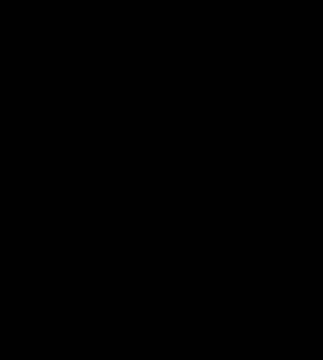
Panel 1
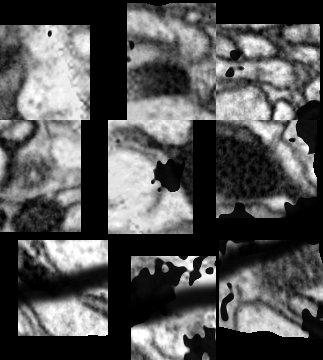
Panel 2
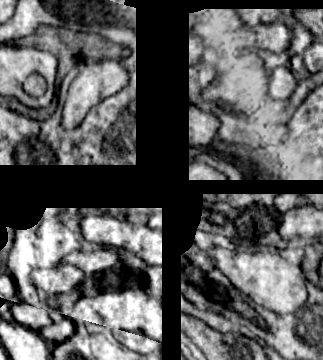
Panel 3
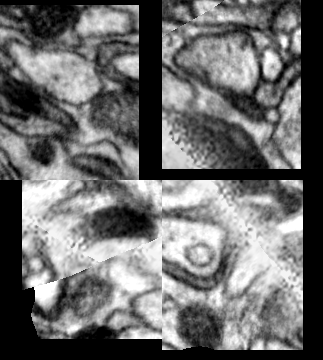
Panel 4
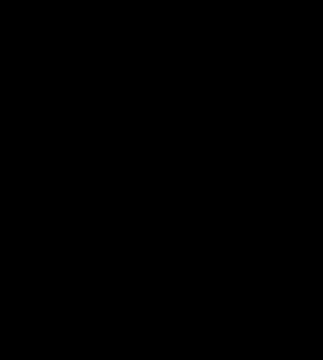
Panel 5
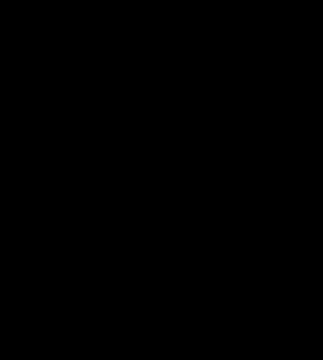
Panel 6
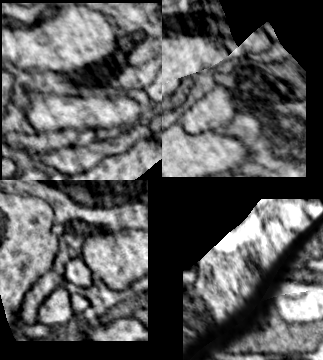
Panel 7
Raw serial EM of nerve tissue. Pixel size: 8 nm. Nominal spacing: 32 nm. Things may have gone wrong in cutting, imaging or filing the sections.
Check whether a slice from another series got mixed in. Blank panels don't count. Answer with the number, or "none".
none

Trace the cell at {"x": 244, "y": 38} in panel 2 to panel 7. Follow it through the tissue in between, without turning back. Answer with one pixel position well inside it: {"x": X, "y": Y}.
{"x": 116, "y": 335}

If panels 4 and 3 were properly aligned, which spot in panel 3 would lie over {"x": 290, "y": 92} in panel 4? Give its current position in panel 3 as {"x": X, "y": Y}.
{"x": 301, "y": 109}

